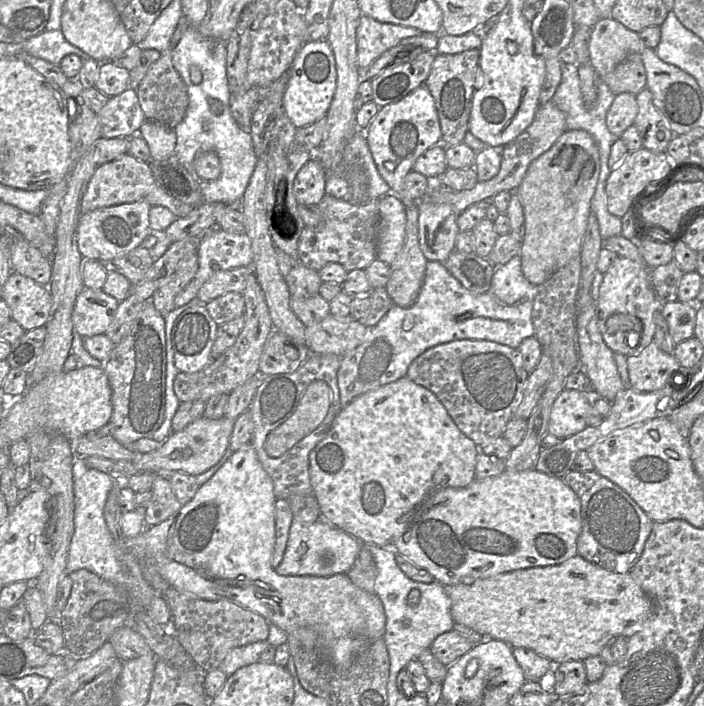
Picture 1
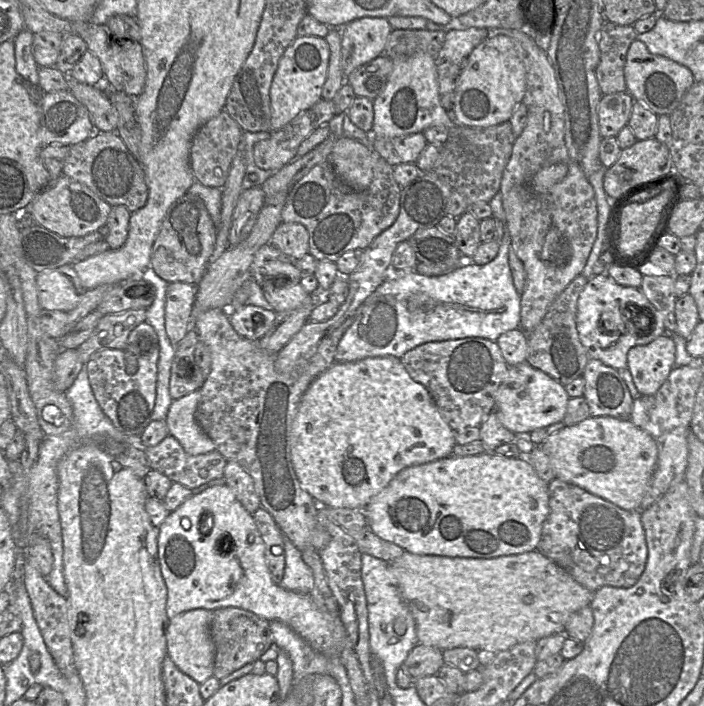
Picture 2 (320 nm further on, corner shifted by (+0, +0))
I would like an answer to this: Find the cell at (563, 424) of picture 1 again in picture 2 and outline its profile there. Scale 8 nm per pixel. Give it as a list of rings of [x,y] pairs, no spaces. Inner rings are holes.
[[[528,362],[508,365],[508,371],[495,396],[495,412],[499,421],[511,432],[533,432],[561,422],[567,411],[570,396],[560,382]]]

